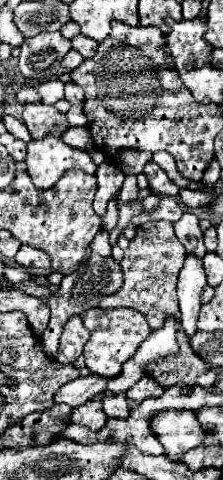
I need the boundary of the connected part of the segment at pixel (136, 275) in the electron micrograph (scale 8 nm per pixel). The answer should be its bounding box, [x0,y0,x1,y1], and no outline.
[100,221,186,329]

